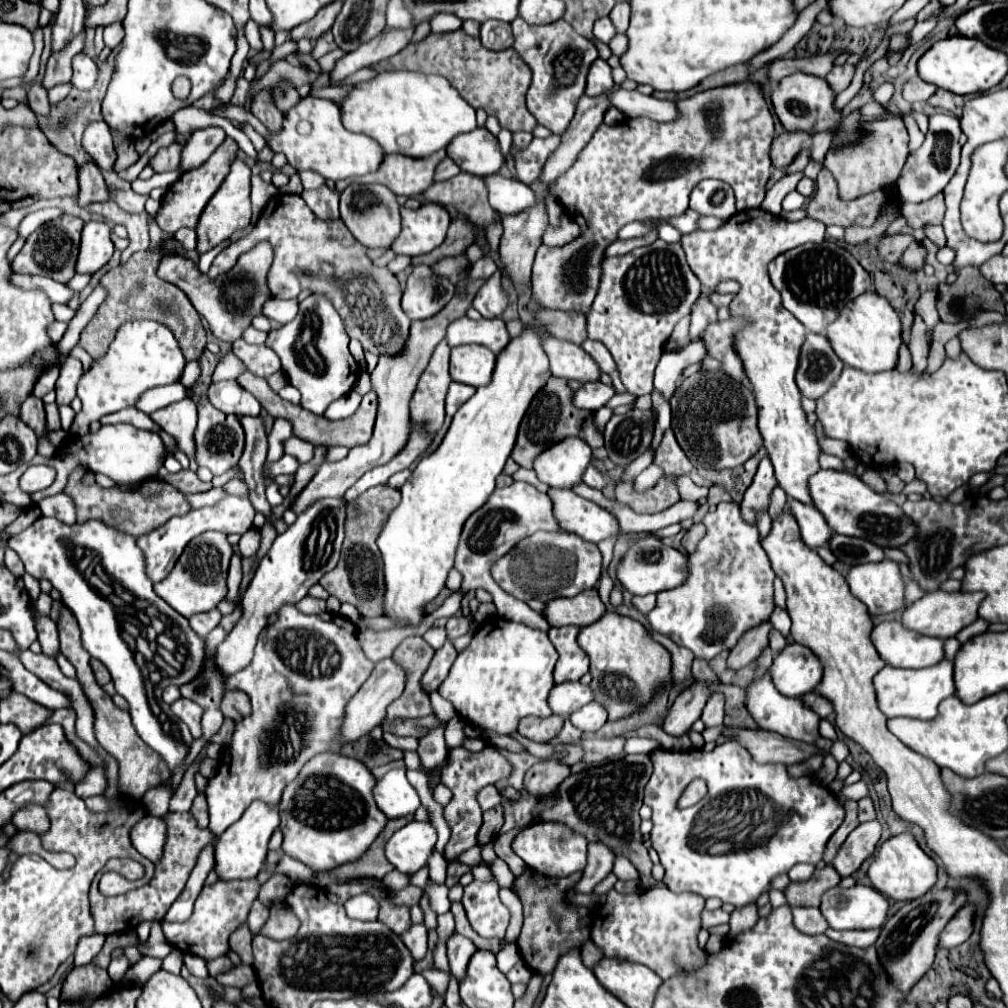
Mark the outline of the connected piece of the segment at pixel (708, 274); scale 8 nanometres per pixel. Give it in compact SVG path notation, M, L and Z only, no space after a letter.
M761 208L737 212L717 230L695 230L681 238L683 250L687 254L687 264L703 288L714 290L723 280L737 280L741 284L739 294L733 298L731 314L749 316L753 324L739 332L735 350L745 364L745 372L751 380L751 388L757 400L759 432L773 462L779 486L787 492L787 496L811 506L813 500L809 496L809 478L821 468L821 446L817 432L809 424L801 406L803 396L795 384L799 350L805 342L807 328L791 312L785 312L781 296L769 280L767 266L785 250L823 240L825 224L809 218L787 222L781 216L773 216Z

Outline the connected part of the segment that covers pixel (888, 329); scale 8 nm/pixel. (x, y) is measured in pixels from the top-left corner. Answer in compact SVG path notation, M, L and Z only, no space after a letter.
M865 292L857 296L857 300L849 302L849 306L841 310L839 318L827 328L827 338L831 342L831 348L835 350L835 354L841 358L845 366L869 374L893 370L897 366L899 346L903 344L899 314L885 298L873 292Z

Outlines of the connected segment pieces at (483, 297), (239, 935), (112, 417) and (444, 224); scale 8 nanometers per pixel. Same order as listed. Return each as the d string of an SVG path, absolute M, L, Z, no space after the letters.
M495 272L475 294L473 308L481 312L483 318L497 318L507 306L507 296L501 286L501 272Z
M241 924L241 928L237 928L231 938L229 938L229 946L233 952L237 952L243 960L243 964L247 966L253 966L253 950L251 950L251 940L253 940L253 934L249 930L247 924Z
M125 408L125 410L119 410L119 412L113 412L113 414L107 414L99 420L101 424L115 424L115 422L129 422L137 428L145 428L145 430L153 430L153 432L159 432L161 428L141 410L137 408Z
M423 204L417 210L401 208L403 230L393 242L395 254L419 256L437 248L447 234L451 224L449 212L439 204Z

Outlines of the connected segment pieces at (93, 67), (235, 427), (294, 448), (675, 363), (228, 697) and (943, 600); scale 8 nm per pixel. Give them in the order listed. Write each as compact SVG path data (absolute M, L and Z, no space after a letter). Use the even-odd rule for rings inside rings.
M77 54L73 60L73 86L79 90L91 90L99 78L97 64L85 54Z
M207 394L201 396L197 402L197 412L199 412L199 422L195 430L195 462L199 466L209 468L215 476L225 474L229 468L233 468L243 452L243 428L239 424L239 418L233 414L223 414L217 408L213 408L207 400Z
M291 436L285 444L285 454L291 454L295 456L301 464L303 462L309 462L313 458L313 452L315 452L315 446L309 444L309 442L303 442L303 440L297 440L295 436ZM297 442L297 444L295 444Z
M693 342L693 348L683 348L681 352L665 352L655 370L655 390L669 398L673 394L681 370L693 362L703 360L705 356L707 350L703 342Z
M225 690L223 700L221 700L221 712L225 718L239 722L243 716L247 716L251 712L249 696L241 690Z
M943 590L927 592L921 600L917 600L915 604L911 604L903 610L901 624L909 630L915 630L917 634L951 638L961 628L965 628L967 624L977 620L977 608L979 608L981 600L983 600L981 592L973 592L973 594L969 594L969 592L943 592Z

